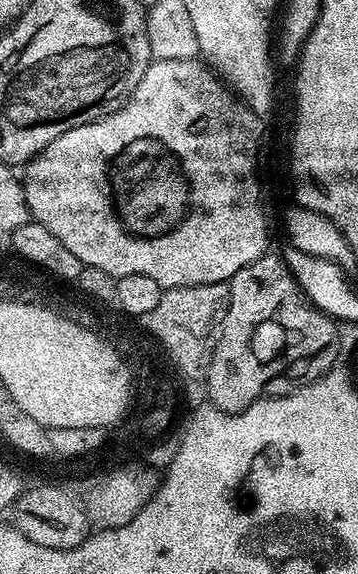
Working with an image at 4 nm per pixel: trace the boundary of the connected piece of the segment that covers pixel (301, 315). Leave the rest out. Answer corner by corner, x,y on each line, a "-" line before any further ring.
267,253
261,255
259,259
252,265
248,265
244,269
240,269
240,273
236,273
228,281
230,284
230,304
228,305
228,312
231,313
230,319
227,319
226,329
218,338
218,344
214,349
214,356
210,361
210,367
206,370
206,384
204,386
205,394
210,394
209,402
218,410
226,412
227,415
234,415
237,411
248,409
248,405
252,405
256,400
263,398
267,394
266,391
273,385
277,379
286,379
292,381
297,376
315,376
318,374
327,374
331,368
332,352
336,349
336,339
334,334
337,332
335,320
327,315
324,311
319,311
313,303
307,299
305,293
302,292
300,286
294,279
294,274
290,271
290,266
287,265
286,260
278,253

